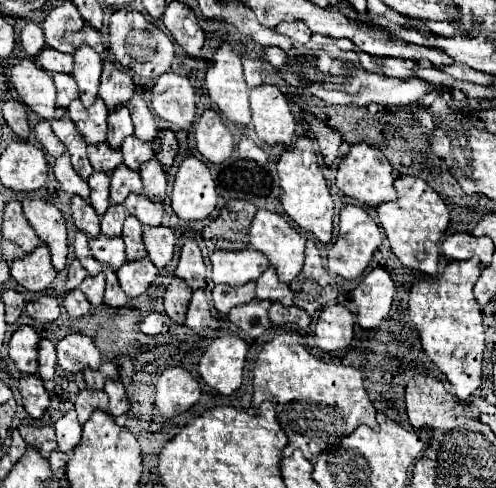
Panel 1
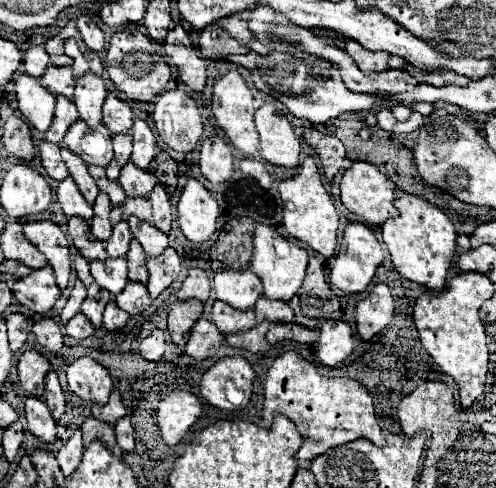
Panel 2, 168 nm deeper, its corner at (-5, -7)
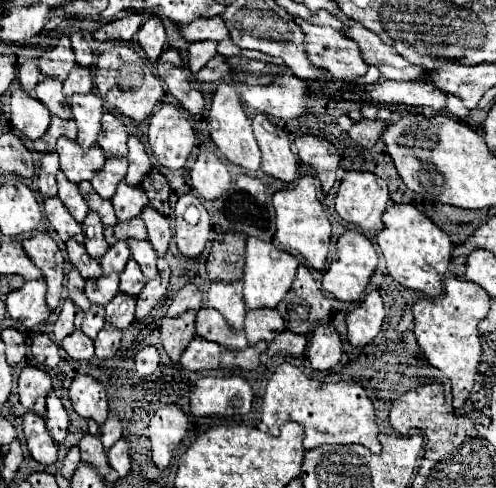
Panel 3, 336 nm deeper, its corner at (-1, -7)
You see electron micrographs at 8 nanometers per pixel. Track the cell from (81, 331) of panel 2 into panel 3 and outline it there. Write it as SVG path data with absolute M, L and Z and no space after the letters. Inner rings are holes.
M75 331L73 335L69 335L69 339L63 339L59 345L67 351L67 357L73 361L91 361L93 359L93 341L87 335L83 335L81 331Z

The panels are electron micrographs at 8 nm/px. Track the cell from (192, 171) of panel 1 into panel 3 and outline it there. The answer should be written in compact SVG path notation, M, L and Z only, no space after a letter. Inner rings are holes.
M191 193L181 195L175 205L175 241L181 255L189 259L199 257L209 239L209 231L211 221L203 203Z

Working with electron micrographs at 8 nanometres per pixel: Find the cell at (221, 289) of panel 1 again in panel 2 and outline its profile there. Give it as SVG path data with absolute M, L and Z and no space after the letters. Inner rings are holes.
M215 301L211 313L213 313L213 323L225 335L247 331L247 329L255 327L255 311L253 309L239 311L239 309L235 309L223 301Z

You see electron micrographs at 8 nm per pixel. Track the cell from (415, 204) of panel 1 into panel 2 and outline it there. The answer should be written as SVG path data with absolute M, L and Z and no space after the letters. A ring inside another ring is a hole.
M403 193L399 199L395 199L395 207L399 209L401 215L397 219L385 221L381 227L383 241L387 243L395 269L405 279L411 279L429 289L441 291L445 285L447 269L455 253L457 231L455 231L453 221L437 205L429 203L421 195Z

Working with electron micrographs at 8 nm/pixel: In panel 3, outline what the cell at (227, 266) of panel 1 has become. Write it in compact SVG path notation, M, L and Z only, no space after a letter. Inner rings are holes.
M213 281L207 291L207 305L217 309L235 333L243 331L245 303L243 303L243 283L223 283Z

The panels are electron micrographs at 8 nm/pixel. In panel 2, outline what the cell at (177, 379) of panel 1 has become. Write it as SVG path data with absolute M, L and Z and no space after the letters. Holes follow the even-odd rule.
M179 389L167 393L157 409L163 441L169 447L179 443L201 413L203 413L203 403L197 395Z

